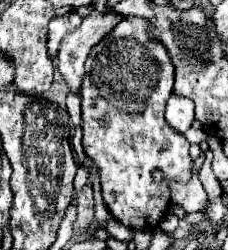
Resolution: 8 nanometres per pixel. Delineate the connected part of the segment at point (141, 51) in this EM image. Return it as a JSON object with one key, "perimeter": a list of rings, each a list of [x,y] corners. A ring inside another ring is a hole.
{"perimeter":[[[136,16],[122,18],[122,20],[116,24],[116,28],[114,28],[106,38],[102,38],[102,42],[98,42],[98,46],[94,46],[94,50],[88,54],[86,64],[84,64],[86,74],[84,74],[84,78],[82,78],[82,90],[78,92],[78,96],[80,96],[80,100],[82,100],[82,148],[84,148],[84,154],[94,162],[94,166],[96,166],[98,172],[100,172],[100,180],[102,180],[102,200],[104,200],[106,208],[108,208],[110,214],[112,214],[120,224],[124,224],[126,228],[130,228],[130,230],[148,230],[148,232],[154,232],[154,230],[160,226],[160,222],[162,222],[162,218],[166,216],[168,206],[170,206],[170,182],[188,182],[188,180],[192,178],[192,158],[190,158],[190,154],[188,154],[188,148],[190,148],[188,140],[186,140],[182,134],[174,132],[174,130],[166,124],[166,120],[164,120],[164,106],[166,106],[166,102],[168,102],[168,98],[170,98],[170,94],[172,94],[172,86],[174,86],[174,66],[172,66],[172,60],[170,60],[170,56],[168,56],[168,50],[166,50],[158,40],[154,40],[154,38],[146,32],[146,28],[148,28],[148,24],[146,24],[142,18],[136,18]],[[156,170],[162,172],[162,182],[154,182],[154,172],[156,172]],[[150,222],[156,222],[154,228],[148,226]]]}

